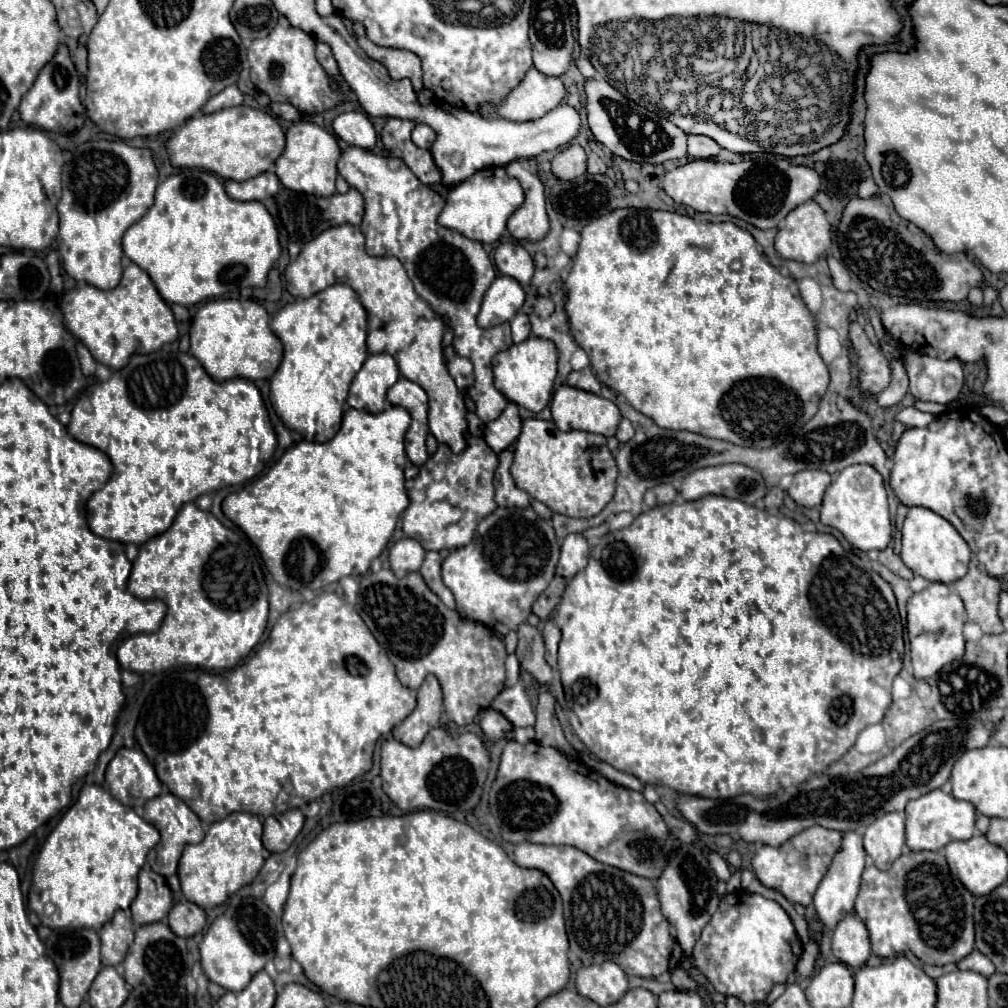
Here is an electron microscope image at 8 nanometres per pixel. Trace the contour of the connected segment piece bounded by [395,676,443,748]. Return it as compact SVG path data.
M427 676L421 688L417 690L417 708L395 728L399 734L399 742L415 748L421 744L425 734L439 726L439 718L443 712L443 694L439 680L435 676Z

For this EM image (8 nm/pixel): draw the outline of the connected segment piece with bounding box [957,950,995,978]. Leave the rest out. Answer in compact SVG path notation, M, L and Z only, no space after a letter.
M973 950L969 956L965 956L961 962L957 962L959 970L973 970L983 974L985 978L989 978L991 974L995 974L995 966L991 964L991 960L987 960L987 956L983 956L979 950Z

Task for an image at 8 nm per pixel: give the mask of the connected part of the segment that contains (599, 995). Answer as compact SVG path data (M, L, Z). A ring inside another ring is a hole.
M615 962L581 966L577 972L577 992L599 1006L615 1004L627 992L627 976Z

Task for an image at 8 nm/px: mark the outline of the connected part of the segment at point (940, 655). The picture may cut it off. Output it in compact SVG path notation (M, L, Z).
M931 582L923 592L917 592L907 602L906 630L911 642L911 662L915 678L929 678L939 672L951 660L959 660L965 650L963 624L965 606L957 594L953 594L947 584Z

